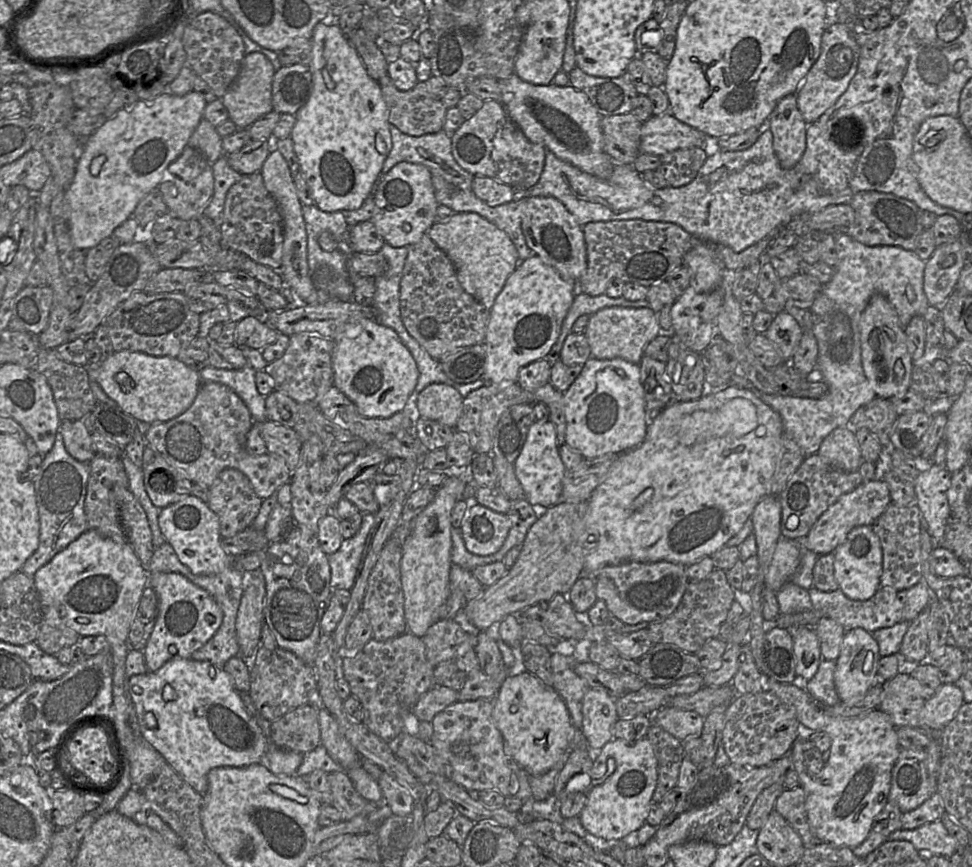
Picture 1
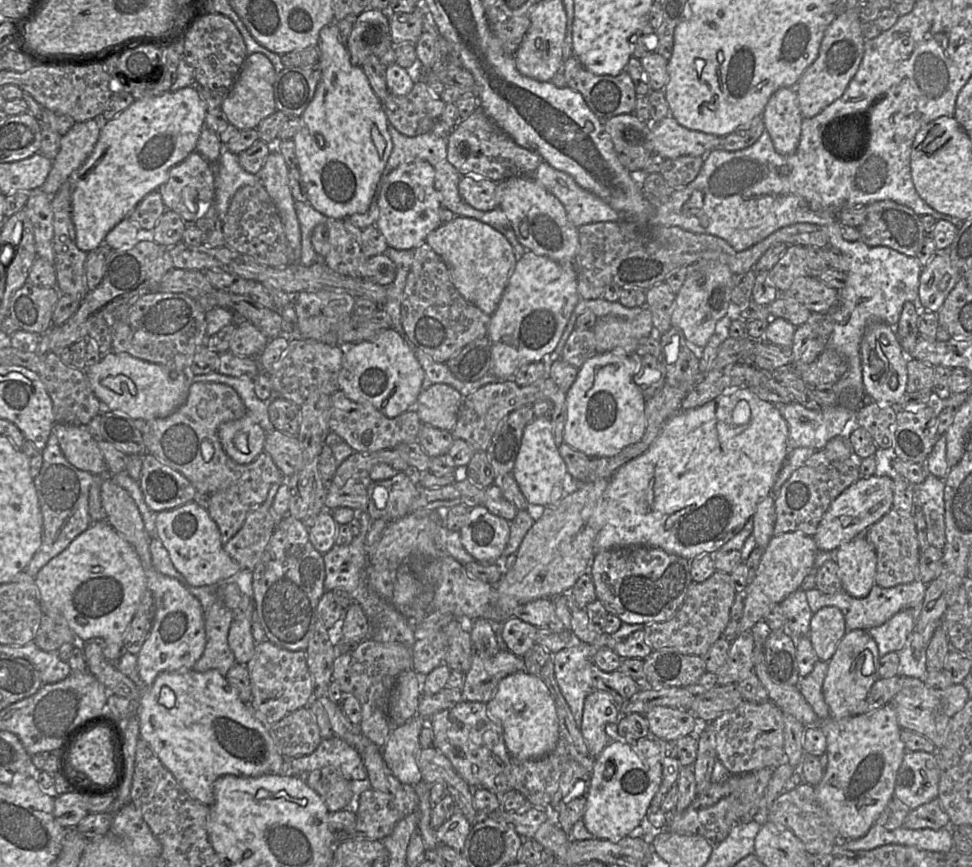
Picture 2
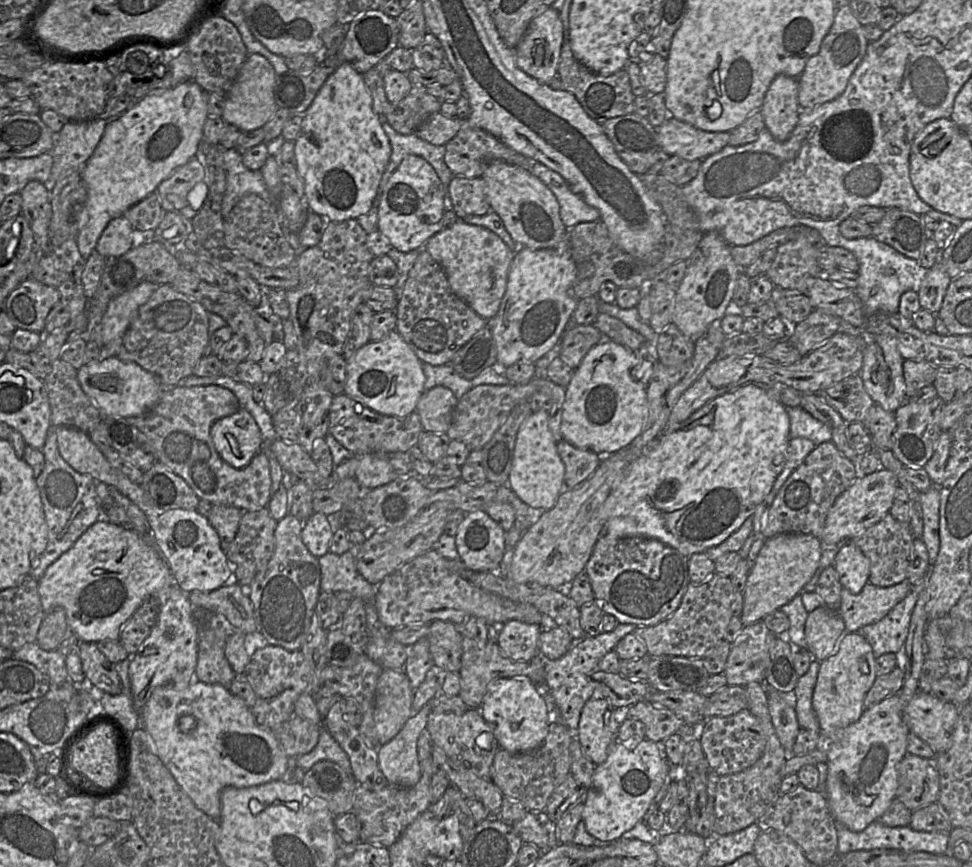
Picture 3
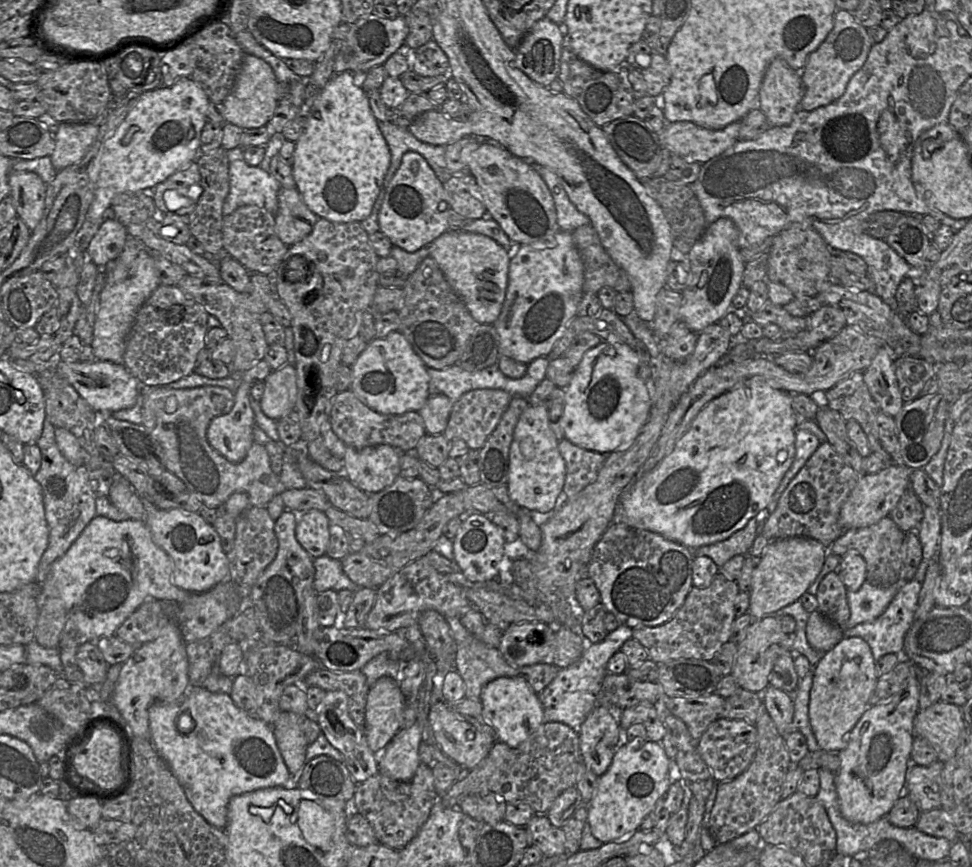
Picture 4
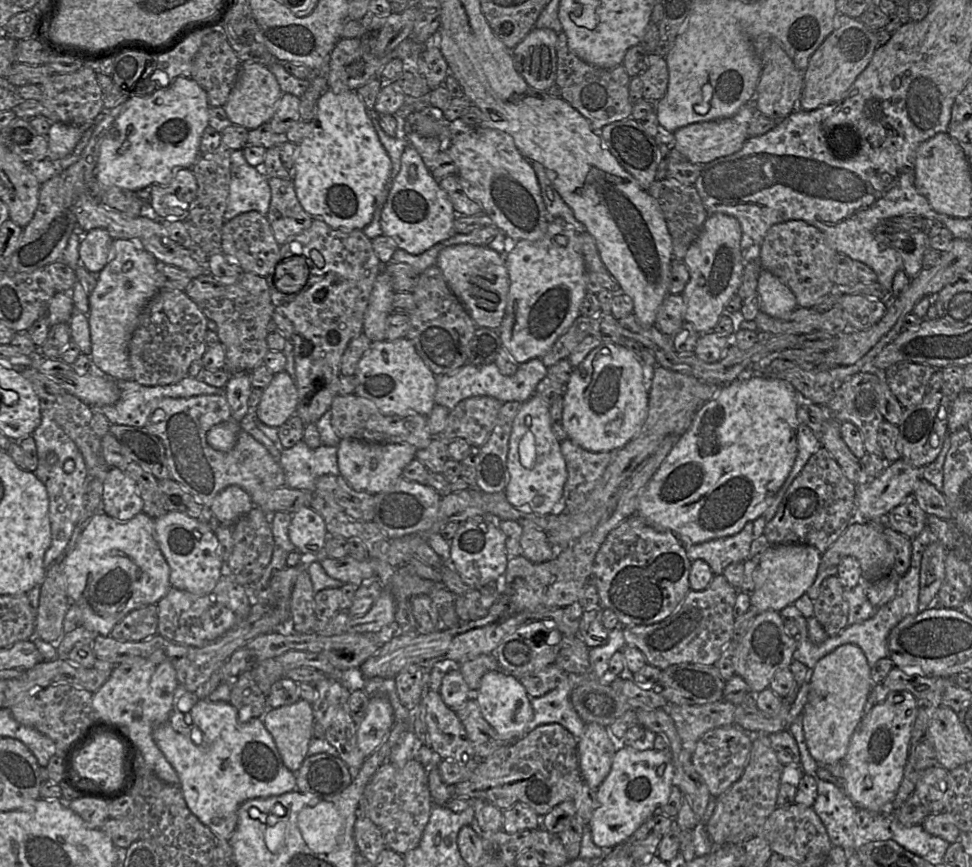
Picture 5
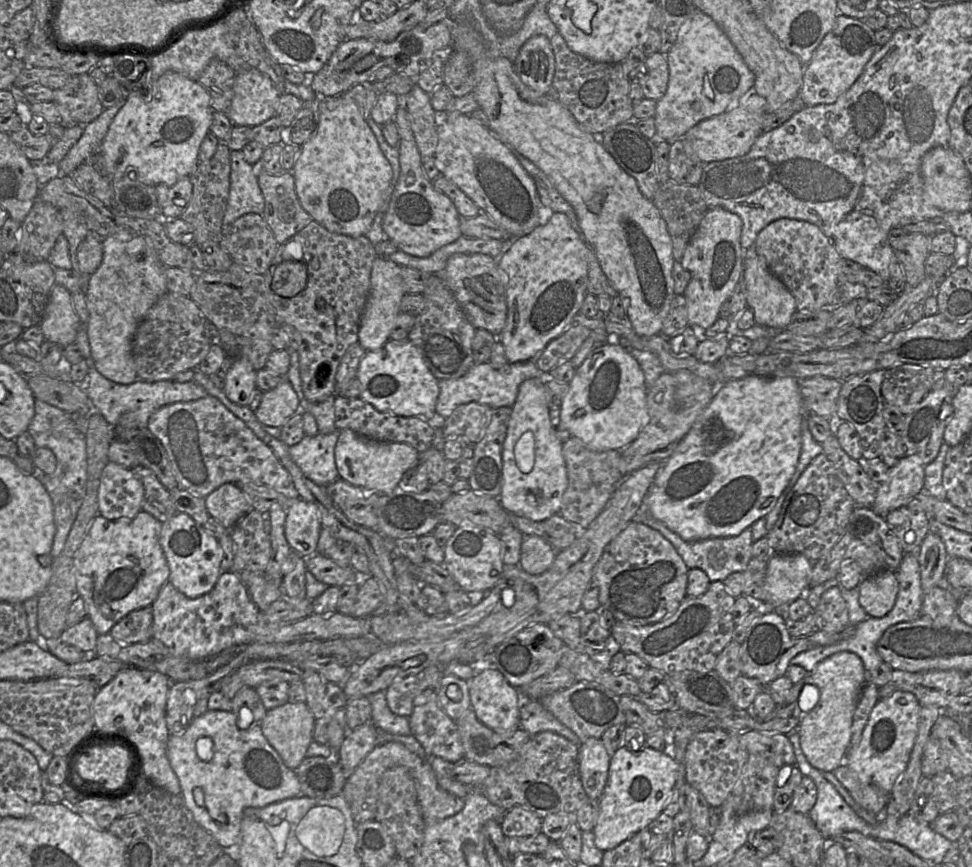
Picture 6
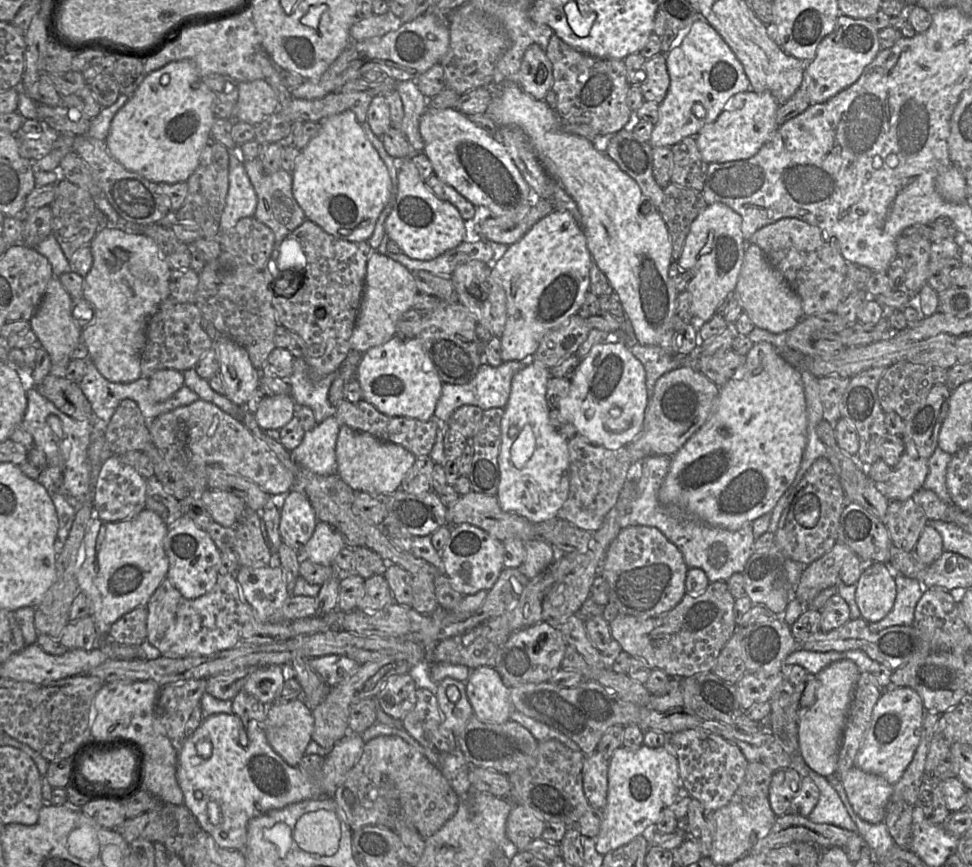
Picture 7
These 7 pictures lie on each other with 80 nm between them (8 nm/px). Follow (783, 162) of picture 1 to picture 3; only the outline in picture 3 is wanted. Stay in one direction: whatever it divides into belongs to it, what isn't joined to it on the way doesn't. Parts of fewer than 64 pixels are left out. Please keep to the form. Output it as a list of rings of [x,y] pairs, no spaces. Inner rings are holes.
[[[779,74],[765,93],[760,112],[766,129],[779,142],[786,141],[798,123],[798,91],[798,79]]]

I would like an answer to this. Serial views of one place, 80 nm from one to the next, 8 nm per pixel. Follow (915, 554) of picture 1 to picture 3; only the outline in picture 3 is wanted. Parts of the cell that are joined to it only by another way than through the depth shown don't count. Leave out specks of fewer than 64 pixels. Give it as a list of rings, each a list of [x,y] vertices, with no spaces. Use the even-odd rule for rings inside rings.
[[[889,512],[881,521],[847,542],[852,542],[859,547],[869,559],[868,582],[877,587],[890,587],[906,581],[913,540],[910,524],[897,521]]]

